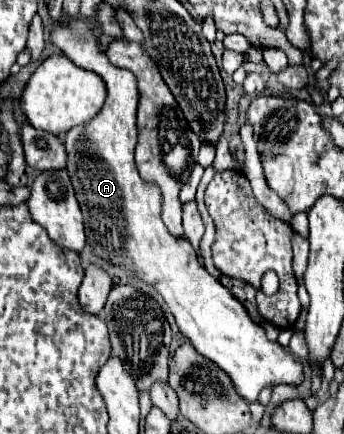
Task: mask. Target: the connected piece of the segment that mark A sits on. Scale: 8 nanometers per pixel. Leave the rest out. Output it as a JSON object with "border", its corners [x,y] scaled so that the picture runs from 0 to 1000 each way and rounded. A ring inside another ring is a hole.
{"border":[[[192,39],[192,44],[174,44],[169,53],[157,53],[145,67],[145,99],[157,108],[169,108],[227,154],[297,177],[297,187],[308,191],[308,210],[314,210],[308,233],[297,242],[297,256],[279,260],[273,274],[262,274],[256,283],[209,293],[192,306],[192,329],[186,329],[192,348],[198,348],[198,385],[192,389],[198,389],[221,459],[227,459],[238,495],[244,495],[256,565],[267,569],[267,578],[285,592],[326,601],[337,615],[355,615],[366,624],[378,624],[384,634],[395,634],[395,647],[413,661],[442,657],[477,684],[488,712],[500,717],[500,726],[512,735],[523,767],[564,795],[564,804],[587,823],[622,832],[645,855],[657,855],[680,896],[692,896],[698,915],[709,915],[715,924],[744,924],[750,906],[767,892],[797,892],[814,882],[866,892],[884,873],[884,846],[878,846],[872,827],[860,827],[808,786],[785,786],[773,776],[762,749],[738,744],[721,730],[709,703],[698,703],[698,694],[587,615],[587,606],[576,601],[564,569],[552,565],[547,551],[512,555],[488,537],[488,528],[471,509],[465,435],[459,435],[459,426],[419,417],[395,389],[395,376],[390,376],[390,339],[395,339],[395,311],[401,311],[401,297],[395,297],[395,256],[401,256],[395,177],[372,159],[331,154],[314,141],[308,113],[291,108],[297,81],[302,76],[297,76],[297,67],[285,67],[279,39],[256,39],[256,44]]]}

